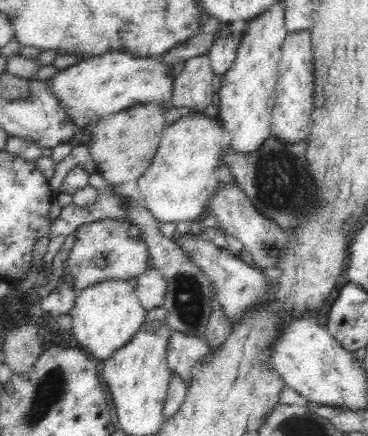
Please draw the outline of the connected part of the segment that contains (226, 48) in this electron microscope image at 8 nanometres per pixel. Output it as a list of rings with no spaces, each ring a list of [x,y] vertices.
[[[220,24],[213,32],[213,42],[207,52],[212,71],[215,75],[224,74],[231,68],[239,46],[239,35],[233,24]]]

